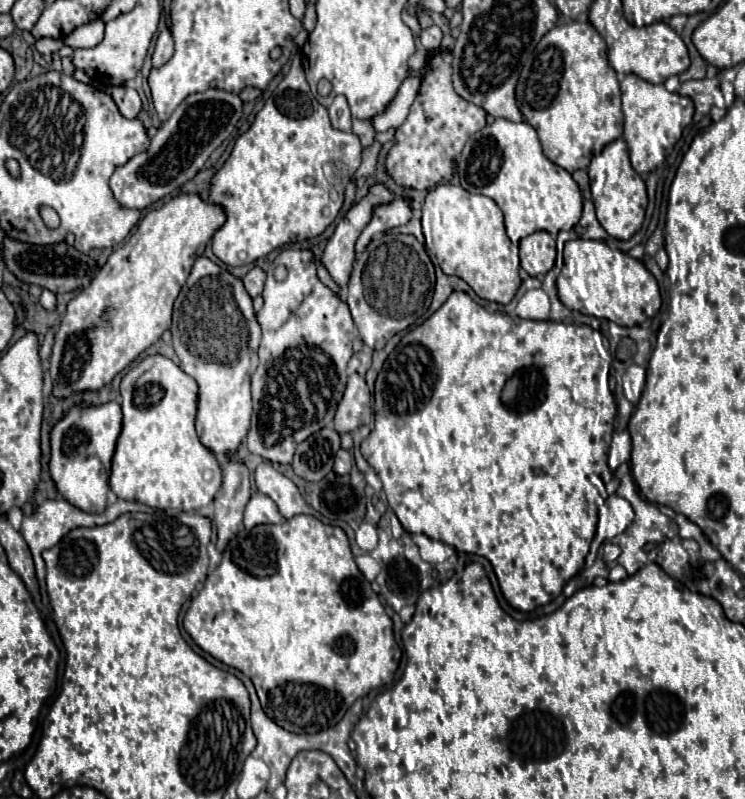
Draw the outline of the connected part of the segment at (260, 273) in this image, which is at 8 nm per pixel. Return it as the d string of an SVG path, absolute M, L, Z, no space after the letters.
M253 267L245 277L243 277L245 289L251 297L257 297L263 293L263 285L265 285L265 271L261 267Z

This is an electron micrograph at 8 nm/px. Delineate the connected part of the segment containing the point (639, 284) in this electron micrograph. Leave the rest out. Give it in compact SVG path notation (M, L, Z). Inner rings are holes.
M575 239L567 241L564 246L564 265L561 269L561 275L557 277L556 287L559 291L559 299L565 307L577 309L583 315L593 315L593 317L603 317L609 319L617 325L633 327L641 325L643 321L651 319L661 307L661 295L659 287L655 283L655 277L647 271L647 267L629 257L627 253L619 249L611 249L604 241L585 241L585 239Z

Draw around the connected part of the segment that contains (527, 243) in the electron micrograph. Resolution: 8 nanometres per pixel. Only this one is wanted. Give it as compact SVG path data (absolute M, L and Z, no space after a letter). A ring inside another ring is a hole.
M537 231L519 243L520 265L531 277L545 275L554 266L556 241L545 231Z

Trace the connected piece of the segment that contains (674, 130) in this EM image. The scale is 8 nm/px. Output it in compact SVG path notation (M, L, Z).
M627 75L621 83L623 93L623 115L625 115L625 135L631 165L639 175L653 171L657 165L665 161L665 157L673 151L679 141L683 127L693 119L693 101L689 97L681 97L679 93L669 93L663 85L653 85L637 75Z

